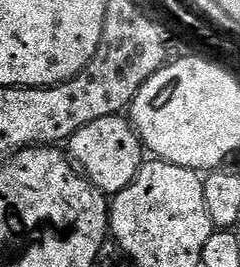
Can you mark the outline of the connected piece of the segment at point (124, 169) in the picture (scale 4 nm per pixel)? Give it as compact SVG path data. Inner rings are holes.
M103 116L103 120L79 128L79 132L69 137L67 154L91 185L106 196L123 192L143 165L141 137L134 130L132 121L125 116Z

